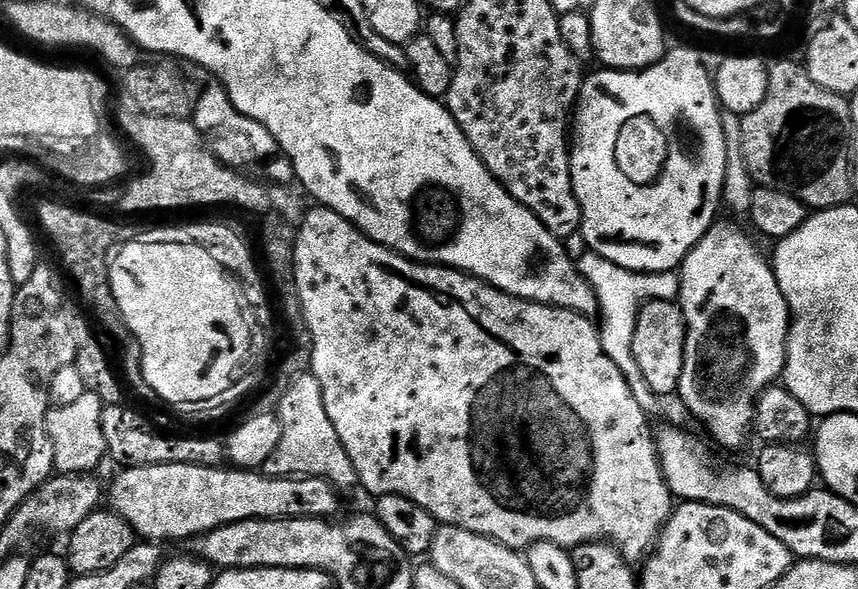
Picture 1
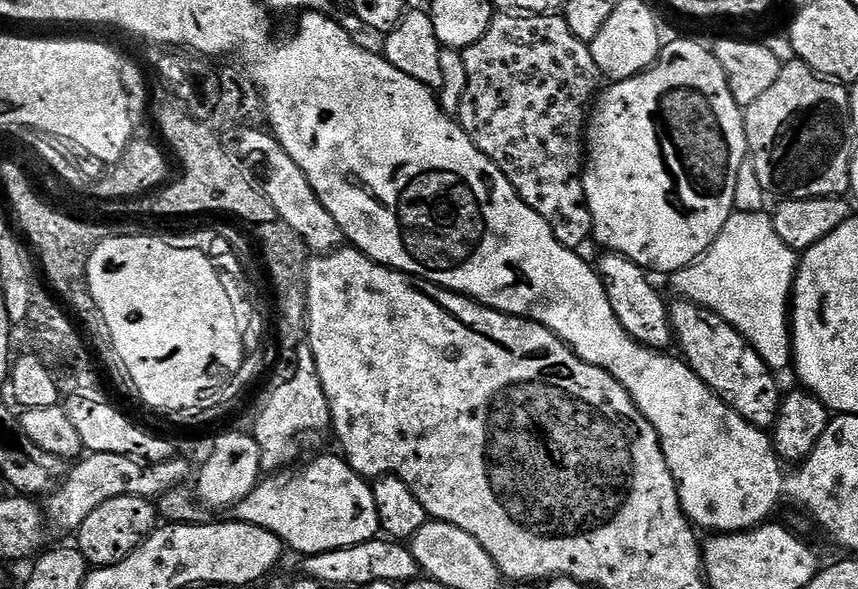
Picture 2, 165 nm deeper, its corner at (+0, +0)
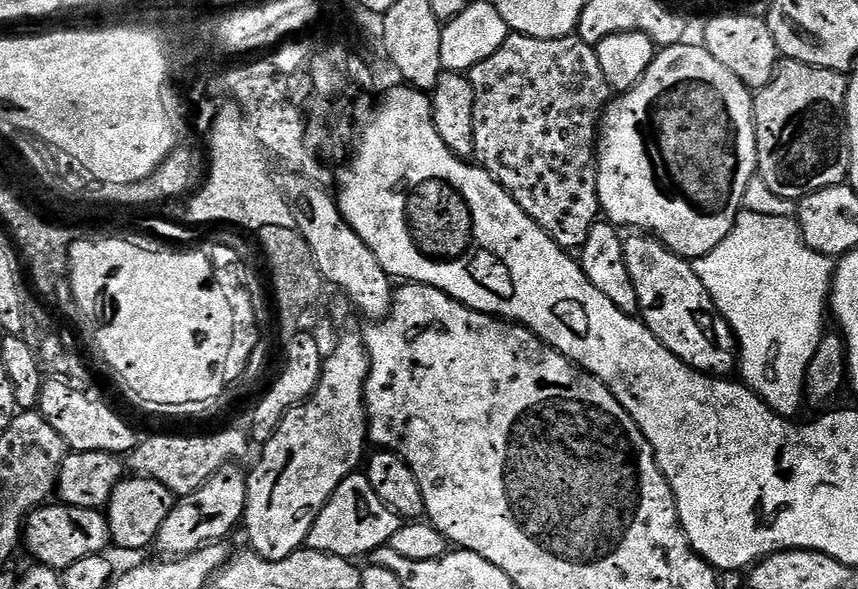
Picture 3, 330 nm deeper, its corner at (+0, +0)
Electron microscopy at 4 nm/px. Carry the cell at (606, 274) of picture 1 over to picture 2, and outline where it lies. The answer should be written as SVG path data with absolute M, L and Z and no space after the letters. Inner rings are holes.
M733 211L732 218L708 251L690 268L675 272L674 280L680 291L677 293L682 294L683 299L698 302L701 308L723 316L726 323L736 327L758 355L763 356L768 368L779 370L790 364L790 286L795 285L797 267L797 253L778 238L778 230L772 228L771 219L766 218L764 212Z

